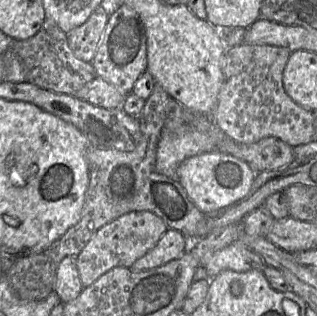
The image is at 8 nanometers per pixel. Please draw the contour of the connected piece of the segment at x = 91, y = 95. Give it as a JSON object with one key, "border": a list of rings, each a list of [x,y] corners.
{"border":[[[96,77],[85,84],[74,96],[90,104],[106,109],[121,108],[126,97],[126,95],[115,86],[100,77]]]}

